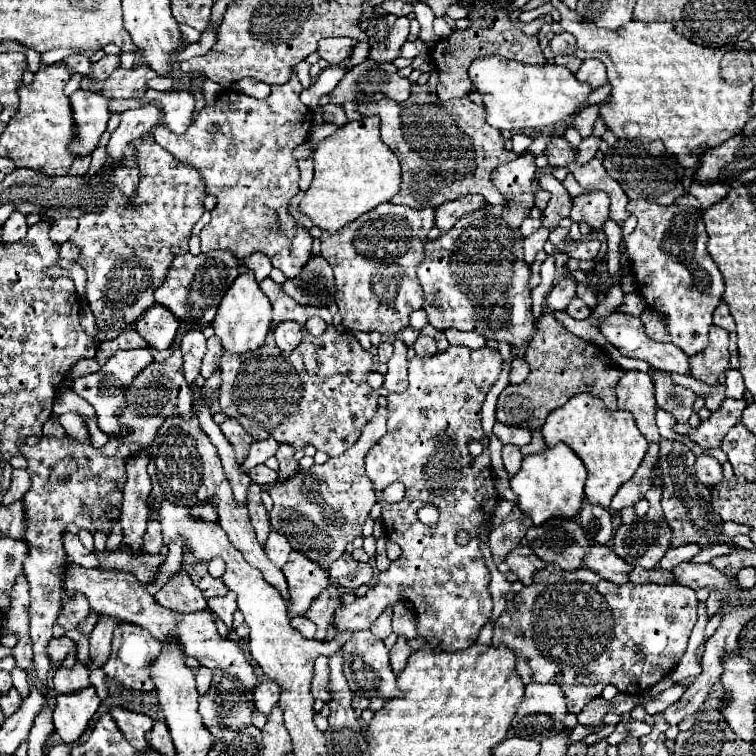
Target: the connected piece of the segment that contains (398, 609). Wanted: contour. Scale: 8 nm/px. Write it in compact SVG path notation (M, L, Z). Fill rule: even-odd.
M397 603L393 607L393 633L405 635L407 639L417 637L413 609L409 607L409 603Z

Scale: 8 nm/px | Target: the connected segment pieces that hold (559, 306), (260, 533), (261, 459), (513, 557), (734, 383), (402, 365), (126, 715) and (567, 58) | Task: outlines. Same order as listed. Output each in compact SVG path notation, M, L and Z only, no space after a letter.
M565 277L551 289L551 295L547 299L547 309L563 311L573 297L577 297L577 281L571 277Z
M251 483L251 487L249 487L249 493L247 493L247 509L249 509L249 519L253 523L257 541L263 545L267 541L267 535L271 531L271 525L269 525L267 511L265 511L265 507L261 503L261 487L257 483Z
M267 439L267 441L255 441L251 445L251 451L249 451L249 457L245 459L243 463L243 471L247 473L251 467L259 465L259 463L265 463L269 457L273 457L279 449L279 443L275 439Z
M519 545L511 551L511 555L505 559L505 563L511 567L511 571L519 577L519 581L523 585L533 583L533 575L543 567L545 569L545 561L541 561L527 545Z
M727 369L725 377L727 377L727 381L725 381L725 395L731 397L731 399L743 399L745 385L743 385L741 373L735 371L735 369Z
M403 341L393 343L395 351L389 359L389 373L385 375L385 389L389 393L403 393L409 383L407 383L407 347Z
M111 707L109 715L115 719L117 727L123 731L125 739L137 749L143 751L149 747L149 743L145 741L145 735L151 731L153 727L153 719L147 715L139 715L121 707Z
M557 55L555 57L555 63L557 65L565 65L571 73L577 73L579 67L581 67L581 61L575 55Z

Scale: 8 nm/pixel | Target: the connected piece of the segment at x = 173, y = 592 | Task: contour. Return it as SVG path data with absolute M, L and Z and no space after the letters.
M185 571L171 577L171 581L155 593L155 601L159 605L163 605L171 611L179 611L179 613L197 613L197 611L207 609L205 597L191 583L191 579L187 577Z

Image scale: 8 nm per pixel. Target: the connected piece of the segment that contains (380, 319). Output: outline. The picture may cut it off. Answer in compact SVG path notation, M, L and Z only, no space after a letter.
M381 203L381 205L377 205L375 209L371 209L369 213L365 213L365 215L361 215L357 221L353 221L353 223L349 223L349 225L345 225L343 229L339 229L337 233L321 233L321 255L327 259L327 263L333 267L333 277L335 277L335 287L337 287L337 293L335 293L335 303L337 303L337 307L339 307L339 313L341 313L341 317L343 317L343 325L345 327L349 327L349 329L353 329L353 331L367 331L367 333L371 333L371 331L379 331L381 335L395 335L397 331L401 331L401 329L405 329L407 325L409 325L409 313L411 311L415 311L415 309L421 309L421 299L423 299L423 295L421 295L421 285L417 283L417 267L419 267L419 263L421 263L421 247L423 247L423 243L425 243L425 239L427 239L427 233L429 233L429 229L435 225L435 219L433 219L433 209L421 209L421 211L417 211L417 209L411 209L411 207L405 207L405 205L393 205L393 203Z

